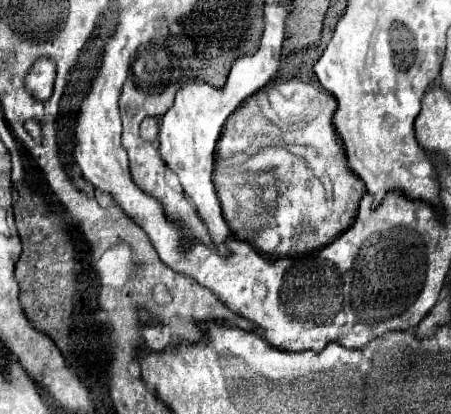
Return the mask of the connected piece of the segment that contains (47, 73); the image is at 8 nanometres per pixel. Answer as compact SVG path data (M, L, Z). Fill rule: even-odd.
M50 59L36 61L34 67L30 69L26 81L28 81L28 89L38 99L48 99L52 93L52 85L54 85L54 63Z

